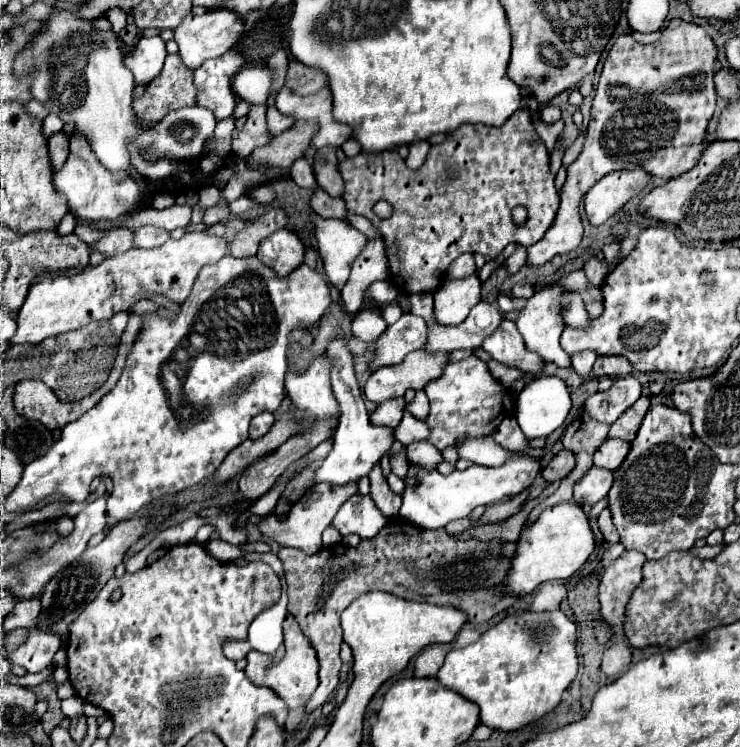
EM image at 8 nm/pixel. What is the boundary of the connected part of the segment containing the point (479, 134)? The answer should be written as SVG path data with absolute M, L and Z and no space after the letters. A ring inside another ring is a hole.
M518 110L500 128L490 128L484 124L462 124L442 144L434 144L428 152L426 162L418 170L410 170L396 150L386 150L382 154L358 154L340 162L340 174L344 178L344 202L348 212L366 216L382 234L386 260L392 276L392 284L406 294L434 292L444 280L448 266L460 254L482 254L494 260L510 242L522 246L532 246L544 238L546 230L554 224L560 196L554 188L554 174L550 172L548 150L534 130L530 110ZM378 200L392 204L390 218L378 218L372 206ZM524 206L528 218L522 226L514 224L512 210Z

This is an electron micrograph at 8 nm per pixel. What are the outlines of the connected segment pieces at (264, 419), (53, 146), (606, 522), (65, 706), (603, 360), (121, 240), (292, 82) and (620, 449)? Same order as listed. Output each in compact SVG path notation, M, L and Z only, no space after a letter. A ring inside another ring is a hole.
M262 412L262 414L254 416L252 422L250 422L250 438L264 436L270 430L272 424L274 424L274 414L272 412Z
M56 132L48 138L48 152L54 170L60 170L68 158L68 136L64 132Z
M604 508L602 514L598 516L598 524L600 524L600 530L602 530L608 544L618 544L620 542L620 534L618 534L614 522L612 522L612 512L608 508Z
M76 696L62 700L62 712L64 712L68 718L80 716L80 714L82 714L82 700L76 698Z
M598 356L590 378L602 378L602 376L626 376L634 372L632 364L624 356Z
M110 228L106 230L104 238L90 246L90 250L100 250L104 256L116 256L132 248L134 232L126 228Z
M290 60L288 74L286 74L286 86L292 88L298 94L312 94L324 88L328 82L328 76L320 72L318 68L310 68L298 60Z
M608 440L608 442L604 442L604 446L600 446L600 450L596 450L594 466L614 472L622 466L624 458L628 456L628 450L630 450L630 442L626 442L626 440Z

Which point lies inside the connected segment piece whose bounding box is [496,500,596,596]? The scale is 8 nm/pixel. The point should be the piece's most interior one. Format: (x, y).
(559, 542)

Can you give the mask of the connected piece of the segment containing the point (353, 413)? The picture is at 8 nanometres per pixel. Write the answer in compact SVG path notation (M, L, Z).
M344 332L336 334L332 342L326 346L328 360L332 360L332 392L336 402L340 404L340 422L334 434L334 448L318 468L314 482L330 482L330 484L346 484L350 480L358 480L368 476L368 472L380 462L380 458L392 448L394 444L394 430L386 426L374 426L368 420L368 412L364 408L362 392L358 388L356 376L354 376L354 356L346 348Z

